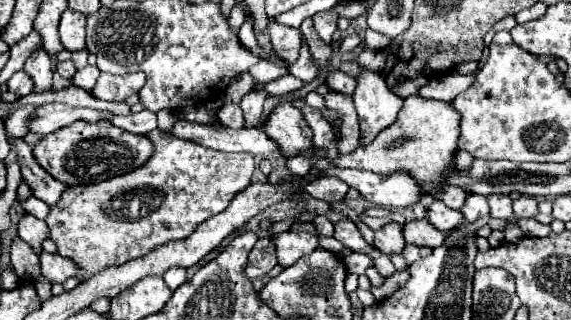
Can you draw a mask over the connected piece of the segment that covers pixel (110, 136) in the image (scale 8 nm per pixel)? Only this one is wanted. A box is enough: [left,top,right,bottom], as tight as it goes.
[34,121,154,185]

